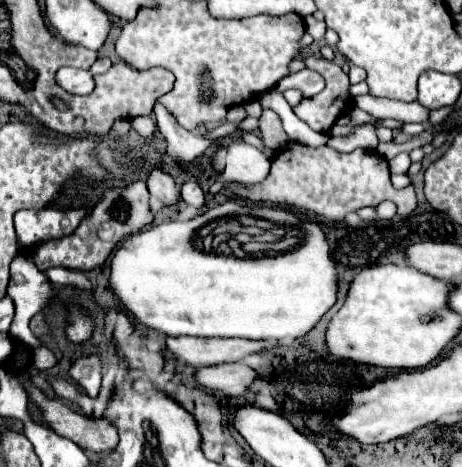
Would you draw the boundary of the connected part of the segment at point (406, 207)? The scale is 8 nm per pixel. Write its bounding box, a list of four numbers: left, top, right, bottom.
[230,146,416,220]

